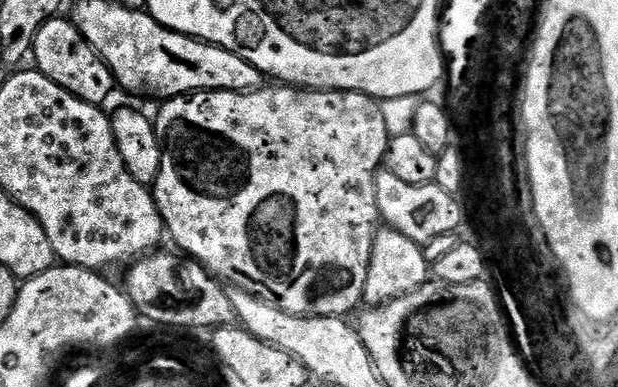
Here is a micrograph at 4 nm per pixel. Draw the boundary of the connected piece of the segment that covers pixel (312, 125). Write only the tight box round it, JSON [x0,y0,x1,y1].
[153,83,389,318]

